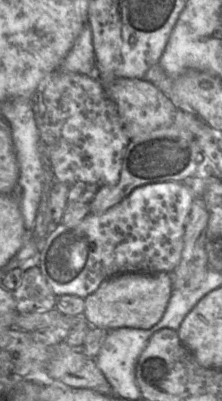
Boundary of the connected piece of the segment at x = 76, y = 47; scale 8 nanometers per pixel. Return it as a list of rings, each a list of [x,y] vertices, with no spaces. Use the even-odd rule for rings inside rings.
[[[88,24],[79,33],[62,64],[62,69],[65,71],[98,77],[93,36]]]

